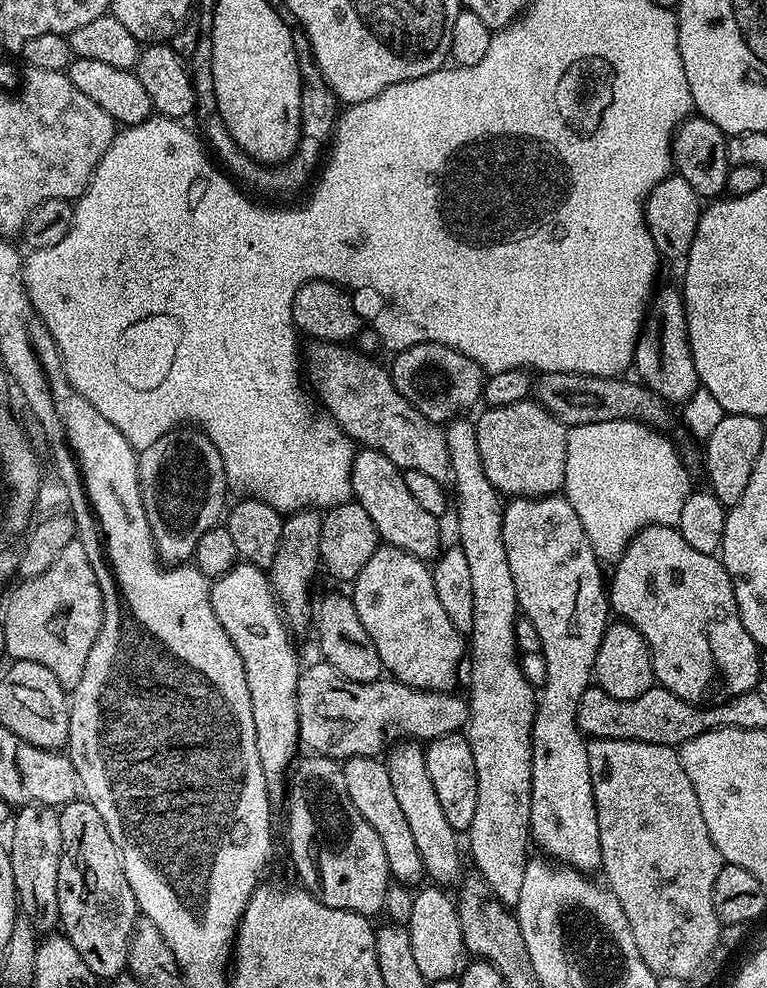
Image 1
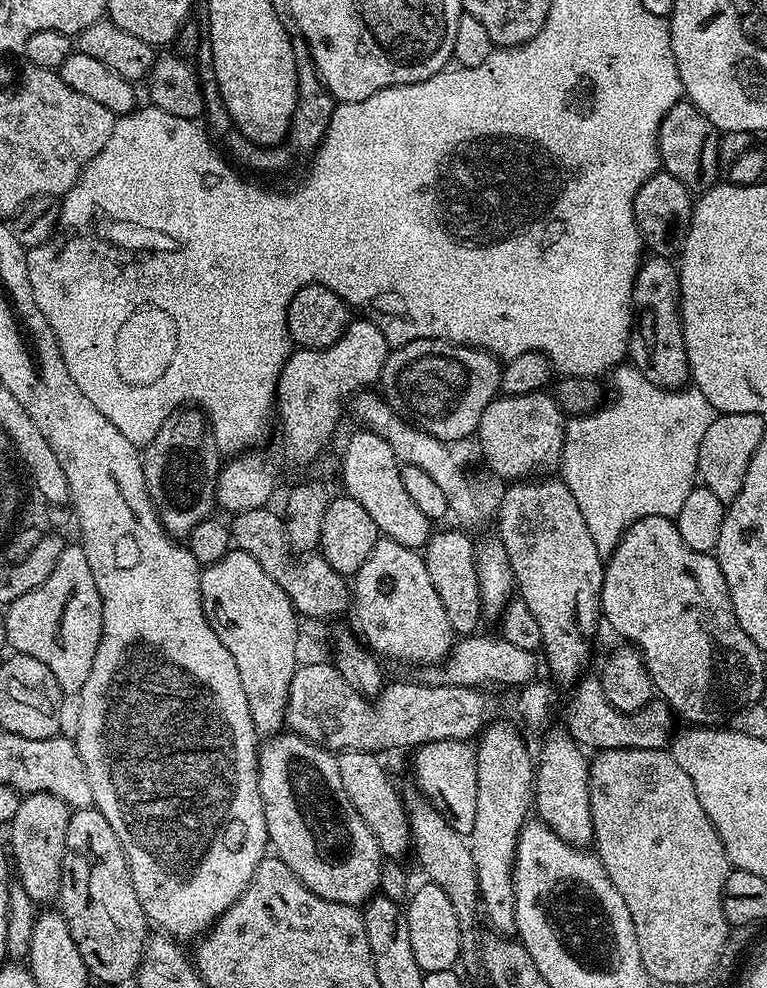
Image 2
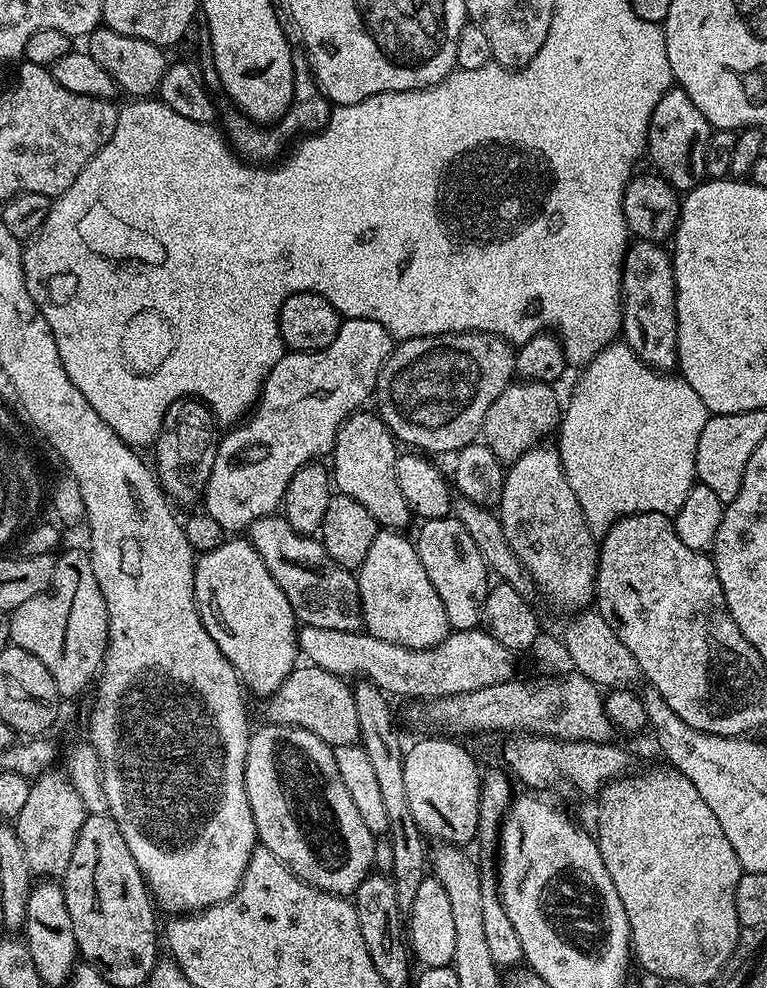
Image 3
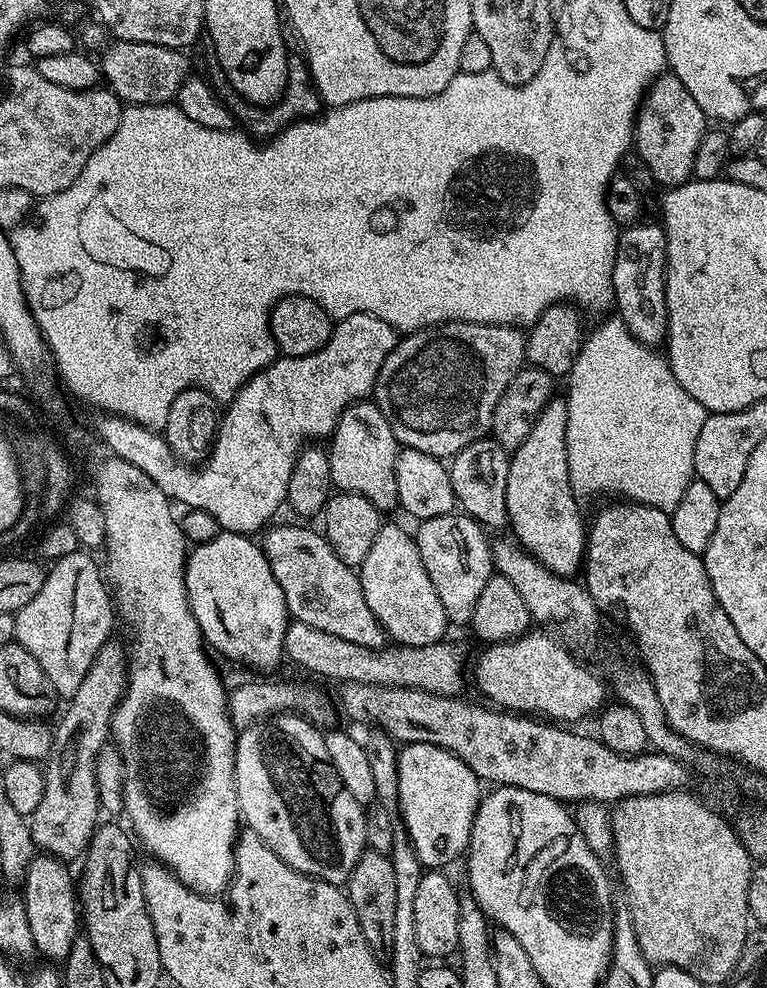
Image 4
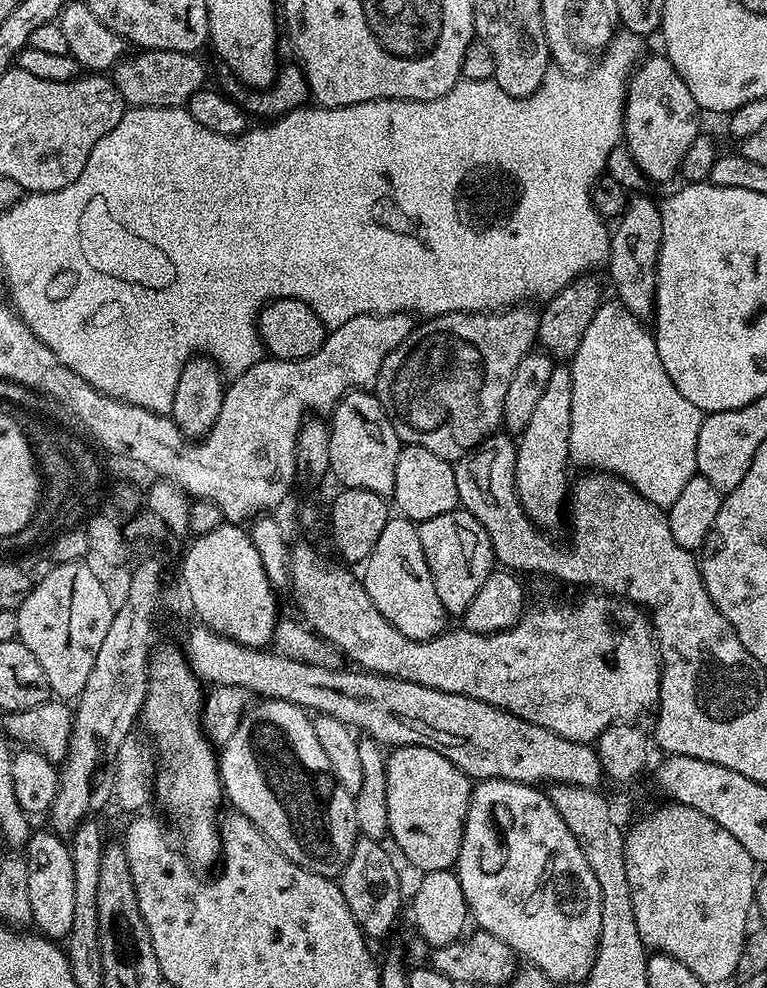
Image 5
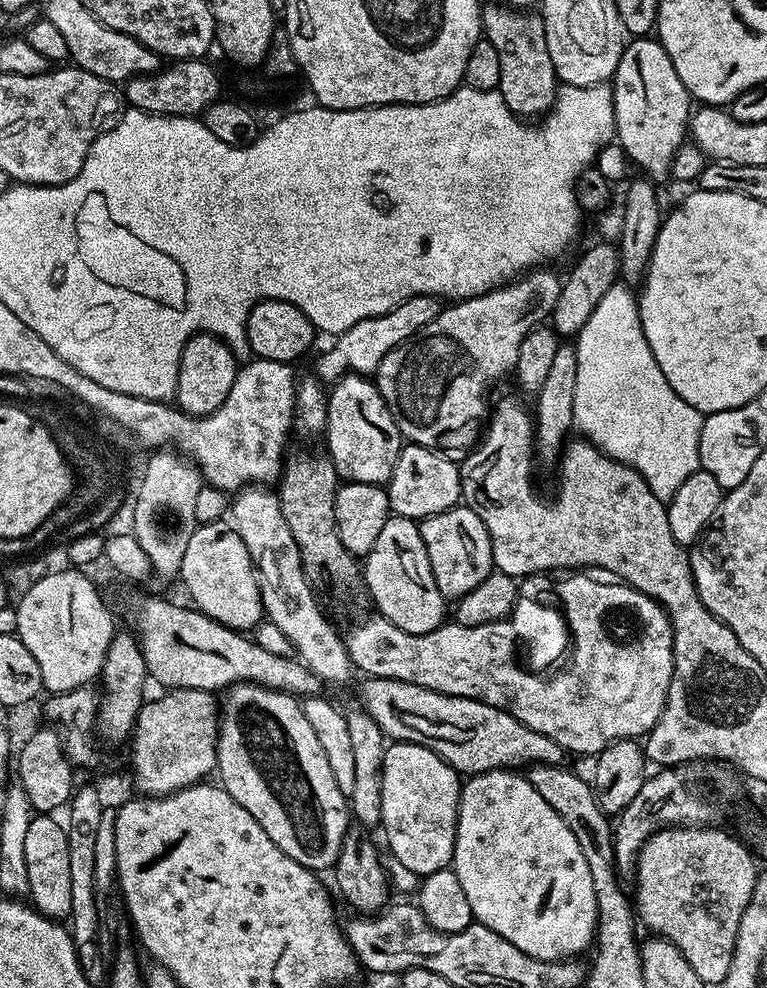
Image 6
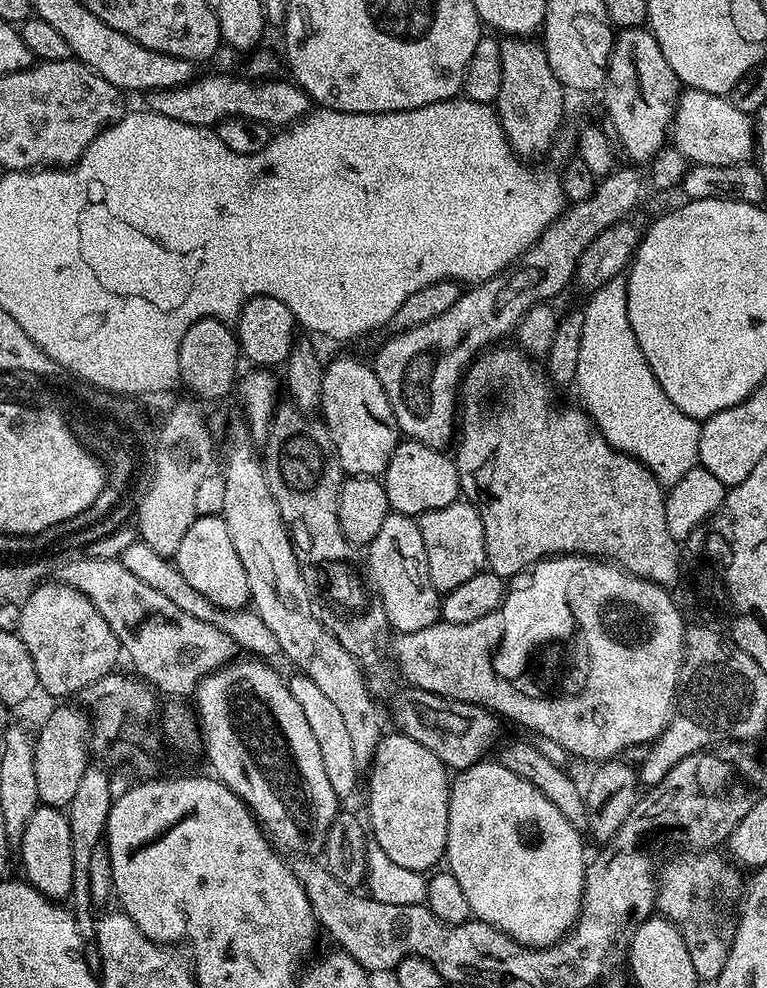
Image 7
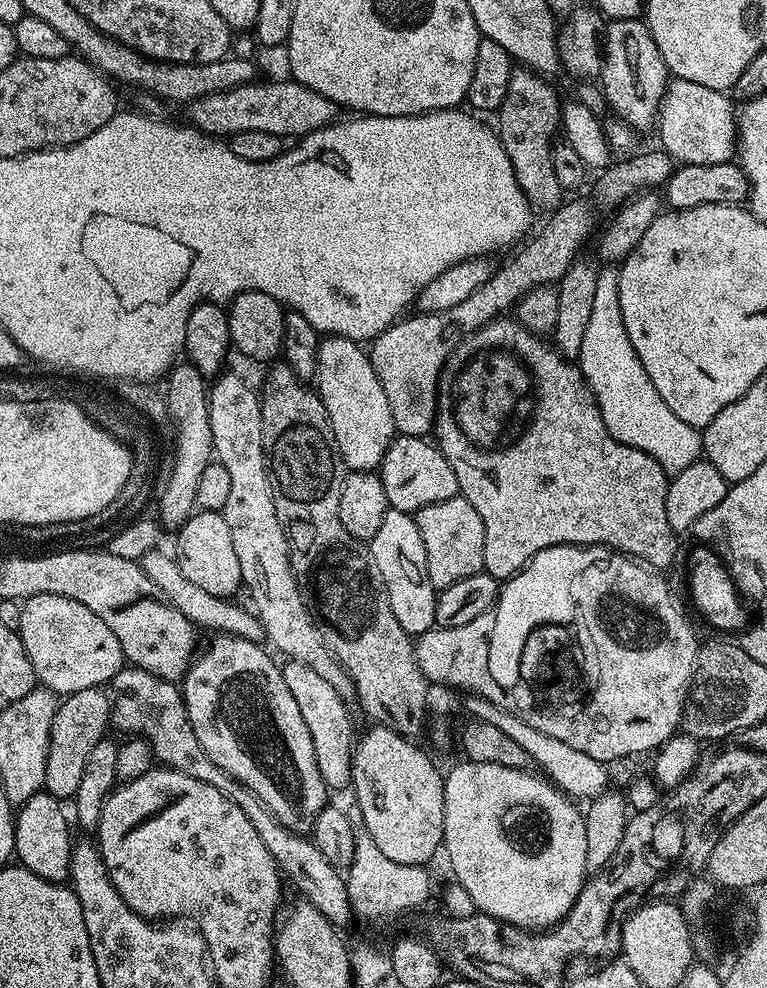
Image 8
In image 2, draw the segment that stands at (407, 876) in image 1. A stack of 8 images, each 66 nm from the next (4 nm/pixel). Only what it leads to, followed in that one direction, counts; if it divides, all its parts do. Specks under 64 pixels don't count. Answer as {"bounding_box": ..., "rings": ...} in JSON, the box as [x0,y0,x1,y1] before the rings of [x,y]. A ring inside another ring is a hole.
{"bounding_box":[336,749,412,858],"rings":[[[350,749],[336,756],[338,774],[342,777],[342,786],[346,790],[346,798],[354,802],[354,810],[362,814],[366,826],[374,834],[380,847],[380,855],[384,858],[404,858],[412,848],[412,831],[408,825],[408,813],[404,811],[401,795],[396,792],[384,769],[381,757],[375,752],[363,752]]]}

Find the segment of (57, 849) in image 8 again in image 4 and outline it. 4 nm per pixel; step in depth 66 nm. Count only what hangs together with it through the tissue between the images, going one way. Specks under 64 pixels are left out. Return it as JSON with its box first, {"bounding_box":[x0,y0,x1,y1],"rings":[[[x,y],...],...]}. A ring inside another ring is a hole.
{"bounding_box":[22,854,82,962],"rings":[[[38,854],[30,862],[22,881],[22,895],[26,906],[26,919],[30,922],[30,934],[34,934],[34,946],[37,953],[41,957],[44,955],[48,959],[45,961],[48,962],[64,961],[68,956],[70,946],[74,946],[78,929],[82,924],[82,917],[78,911],[78,888],[74,883],[74,876],[68,873],[68,868],[69,865],[65,861],[59,860],[54,855]]]}

